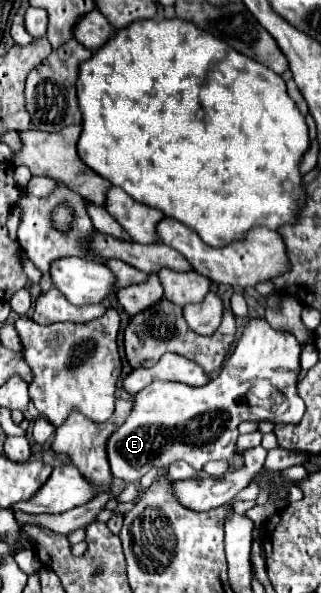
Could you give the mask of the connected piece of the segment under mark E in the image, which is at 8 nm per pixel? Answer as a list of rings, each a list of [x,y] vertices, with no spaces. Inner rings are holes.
[[[250,319],[240,341],[236,343],[234,353],[224,361],[218,375],[204,387],[190,387],[184,383],[166,383],[156,381],[144,391],[134,395],[134,409],[128,415],[126,423],[112,433],[108,439],[108,461],[112,475],[126,483],[138,483],[152,467],[168,469],[176,461],[186,461],[194,469],[202,471],[208,461],[224,459],[230,461],[236,455],[238,425],[242,421],[272,421],[272,423],[298,423],[304,415],[304,401],[300,399],[296,385],[300,381],[300,343],[290,333],[274,331],[266,319]],[[178,427],[178,439],[170,439],[166,431]]]

